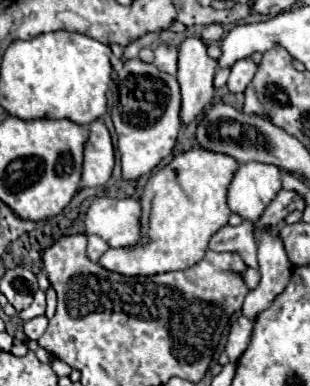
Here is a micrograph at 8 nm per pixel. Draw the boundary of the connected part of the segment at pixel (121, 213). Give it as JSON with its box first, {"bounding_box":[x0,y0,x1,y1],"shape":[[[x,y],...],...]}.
{"bounding_box":[84,198,140,248],"shape":[[[96,198],[84,218],[86,234],[96,234],[108,242],[112,248],[120,246],[134,246],[140,240],[140,204],[132,198]]]}

